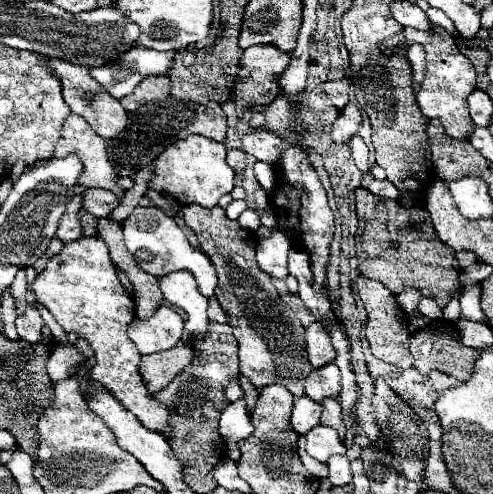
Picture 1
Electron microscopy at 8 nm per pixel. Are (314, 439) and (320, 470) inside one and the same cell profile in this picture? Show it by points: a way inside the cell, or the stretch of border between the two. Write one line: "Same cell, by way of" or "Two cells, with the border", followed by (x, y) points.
Two cells, with the border (304, 435), (305, 450), (313, 458), (315, 458), (315, 460), (318, 460), (322, 463), (327, 463)

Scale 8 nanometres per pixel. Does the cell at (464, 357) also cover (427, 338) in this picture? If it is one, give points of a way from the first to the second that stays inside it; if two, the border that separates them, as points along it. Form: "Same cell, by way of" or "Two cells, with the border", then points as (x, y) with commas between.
Same cell, by way of (428, 337)

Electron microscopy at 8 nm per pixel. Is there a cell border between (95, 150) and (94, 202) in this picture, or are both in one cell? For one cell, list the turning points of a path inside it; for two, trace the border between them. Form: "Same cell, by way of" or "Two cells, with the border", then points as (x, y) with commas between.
Two cells, with the border (82, 190), (89, 188), (104, 188), (113, 191), (113, 194), (116, 194), (120, 199), (122, 199)

